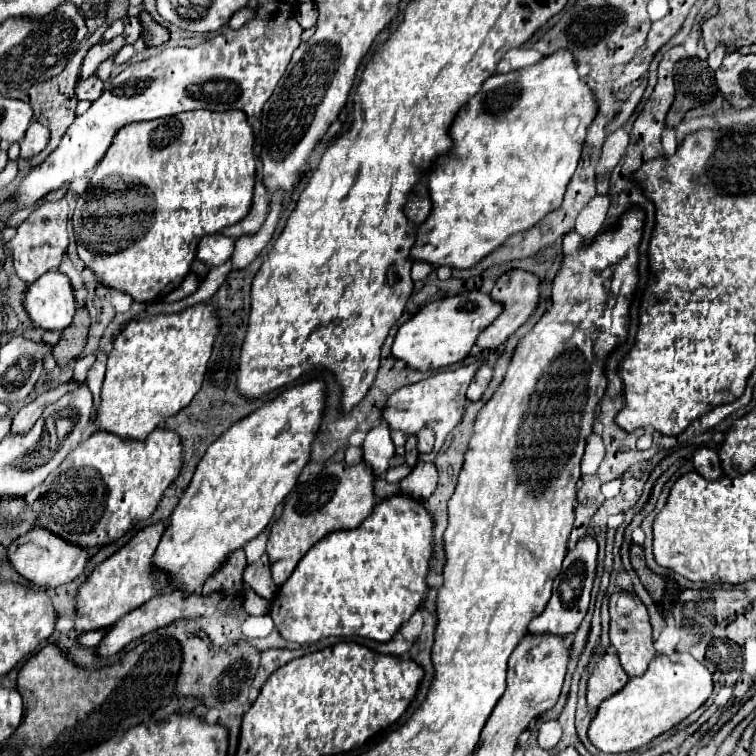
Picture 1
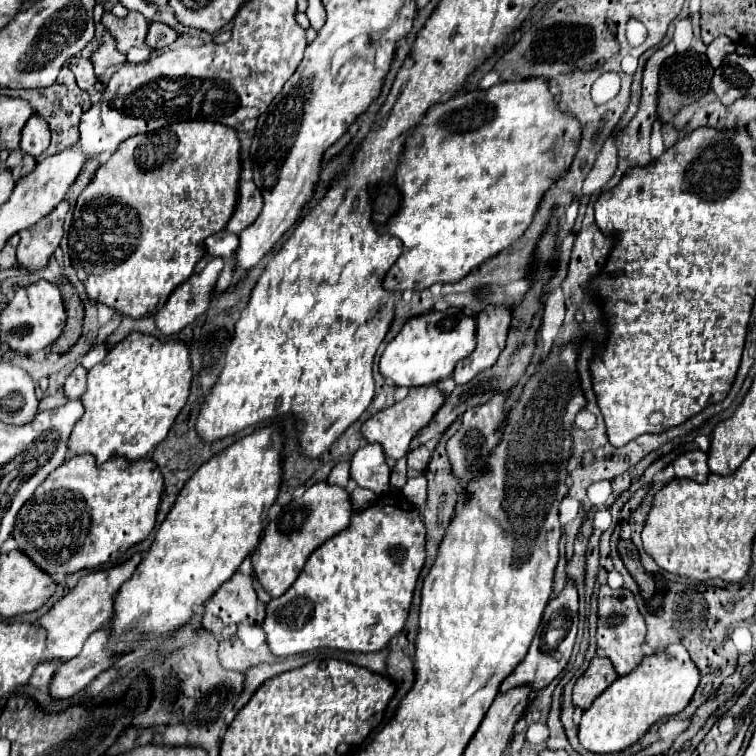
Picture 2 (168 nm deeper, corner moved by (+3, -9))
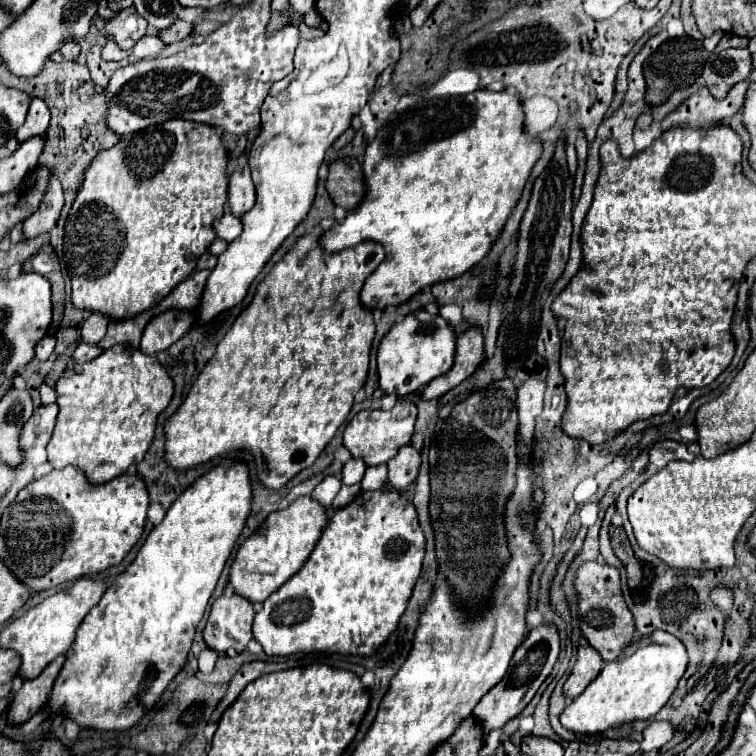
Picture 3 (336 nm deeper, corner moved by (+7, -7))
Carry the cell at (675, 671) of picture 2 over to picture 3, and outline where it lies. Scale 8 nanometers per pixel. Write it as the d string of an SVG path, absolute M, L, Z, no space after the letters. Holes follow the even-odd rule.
M657 630L641 642L625 648L615 662L605 664L597 680L593 680L581 696L573 698L559 720L567 730L585 736L597 736L609 728L619 728L633 720L649 720L677 690L677 684L687 670L687 662L689 658L683 642L669 632Z

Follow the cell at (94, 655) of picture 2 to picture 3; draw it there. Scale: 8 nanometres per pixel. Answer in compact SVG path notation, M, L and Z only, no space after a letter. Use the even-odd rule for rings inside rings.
M65 654L57 656L45 668L45 672L41 672L41 676L27 680L19 690L13 690L13 704L11 704L11 710L7 716L9 724L27 722L33 714L37 714L39 710L45 708L45 702L49 700L49 694L53 690L53 682L65 664L65 658L67 658Z

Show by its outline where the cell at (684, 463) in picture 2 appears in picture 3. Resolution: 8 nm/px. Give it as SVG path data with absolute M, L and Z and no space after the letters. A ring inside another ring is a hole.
M663 440L657 442L651 450L649 450L649 460L651 464L655 464L657 468L665 468L669 462L673 460L685 460L685 462L693 462L695 456L687 450L687 446L683 442L673 442L673 440Z

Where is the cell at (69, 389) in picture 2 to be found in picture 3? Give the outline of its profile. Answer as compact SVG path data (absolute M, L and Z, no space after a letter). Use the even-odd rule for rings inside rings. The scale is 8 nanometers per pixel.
M79 344L77 346L77 350L73 352L73 356L71 356L71 360L75 362L75 364L81 364L81 362L89 362L91 358L95 358L97 354L101 354L103 350L99 350L97 346L89 346L89 344Z

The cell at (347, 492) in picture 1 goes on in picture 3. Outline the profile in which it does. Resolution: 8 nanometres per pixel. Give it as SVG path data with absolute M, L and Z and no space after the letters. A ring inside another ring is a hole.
M301 496L285 510L271 512L259 530L243 542L231 566L229 584L233 590L251 602L265 602L277 588L281 588L309 558L317 540L327 526L327 510L311 496Z

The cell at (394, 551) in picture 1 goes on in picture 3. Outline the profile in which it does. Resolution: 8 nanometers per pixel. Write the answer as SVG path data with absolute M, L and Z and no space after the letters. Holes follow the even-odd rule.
M397 490L361 492L351 504L331 516L303 568L261 604L253 620L253 636L269 656L301 652L369 656L395 632L419 578L423 556L425 536L419 528L415 506L403 500Z

